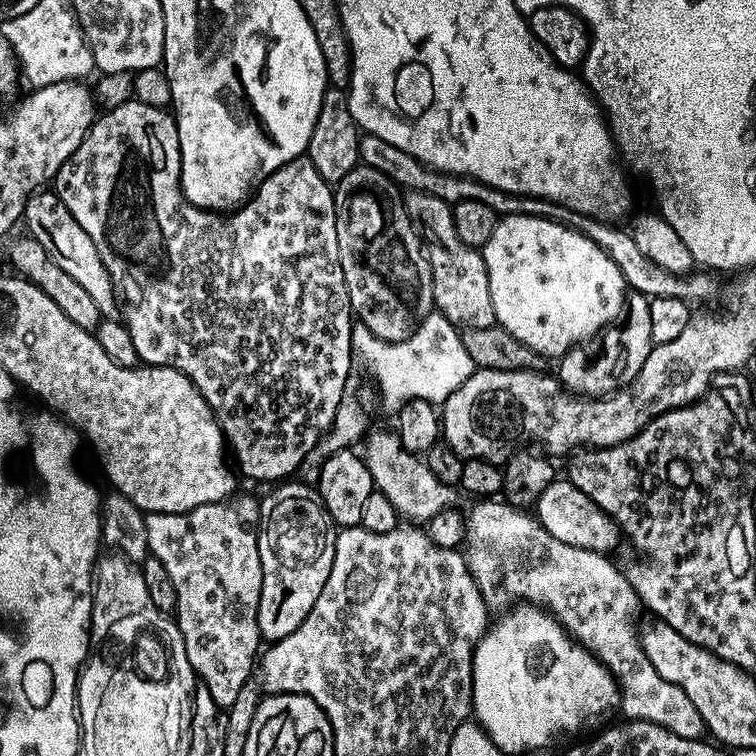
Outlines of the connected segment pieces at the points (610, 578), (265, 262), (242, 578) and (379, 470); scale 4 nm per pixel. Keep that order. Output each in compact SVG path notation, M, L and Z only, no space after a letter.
M484 498L473 504L476 505L466 512L464 544L468 548L468 569L482 594L484 605L496 614L521 602L547 612L575 643L581 648L587 648L611 670L612 677L620 685L619 711L625 712L623 715L627 719L654 722L678 734L678 738L701 739L706 729L698 710L694 710L694 702L690 702L690 698L686 698L686 694L682 694L682 690L678 690L672 682L663 680L658 675L658 670L650 666L650 660L642 650L640 637L634 627L637 623L636 615L642 612L642 605L638 594L630 586L627 575L621 569L619 572L603 552L582 550L566 546L566 542L558 542L558 538L548 533L535 515L515 508L503 499Z
M133 98L122 106L107 109L97 119L86 134L82 146L78 146L78 150L70 154L62 170L58 170L54 191L58 198L62 198L62 202L66 202L78 226L82 226L82 230L86 230L86 234L94 238L94 246L98 246L98 254L102 254L102 266L106 266L106 270L112 275L118 300L122 305L122 319L130 330L130 338L134 338L134 350L138 350L140 361L154 368L177 368L192 379L220 423L238 472L240 467L241 477L244 475L252 480L276 480L272 482L291 477L288 475L296 467L299 469L310 453L317 451L324 435L332 430L334 414L338 414L338 406L349 391L348 375L352 372L352 364L354 365L354 313L346 290L346 278L342 274L342 262L338 258L336 197L333 185L324 180L322 174L318 174L314 162L307 158L286 162L286 166L282 166L260 183L247 203L227 214L195 208L184 197L184 191L180 188L180 146L175 115L163 108L146 106Z
M233 495L206 506L198 506L189 512L162 514L149 512L144 517L148 550L166 566L170 582L176 591L174 619L180 628L182 642L186 642L186 658L196 672L199 683L210 690L210 698L218 706L227 709L234 706L242 686L253 679L262 648L258 630L258 598L262 598L262 562L258 554L256 533L260 526L260 500L252 496Z
M384 428L378 429L377 432L375 430L369 431L362 444L362 455L364 464L372 475L375 491L386 494L386 498L390 498L390 506L394 506L397 517L404 519L405 516L408 519L405 521L408 522L426 522L430 518L434 518L442 510L453 507L457 503L455 501L456 493L458 493L457 489L440 482L429 470L427 463L417 453L407 452L395 431L388 429L387 432Z

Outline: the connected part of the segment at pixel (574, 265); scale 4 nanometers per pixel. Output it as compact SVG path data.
M526 214L500 216L489 240L482 247L482 255L486 262L486 274L490 278L490 302L494 302L496 324L505 328L510 334L514 334L514 338L518 338L518 342L530 346L530 350L534 350L542 357L559 358L565 356L574 345L585 343L593 336L603 332L624 311L626 285L622 278L622 270L618 270L618 266L614 266L614 258L610 258L610 254L606 254L606 250L602 250L594 242L590 242L590 238L582 235L577 228L570 228L566 224L561 224L559 220L547 220L541 216L527 216Z

